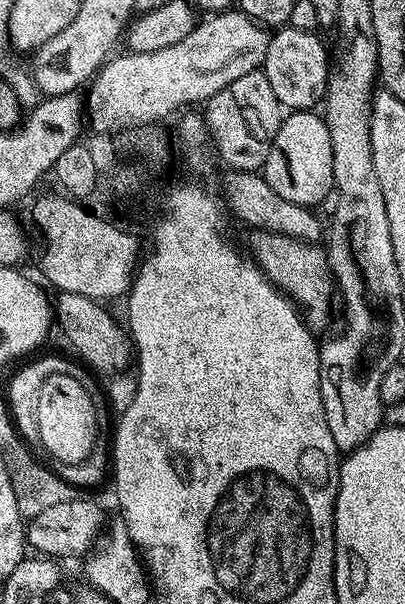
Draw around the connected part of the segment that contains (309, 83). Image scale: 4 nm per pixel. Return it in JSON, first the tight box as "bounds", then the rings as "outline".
{"bounds":[262,27,330,111],"outline":[[[291,27],[277,28],[269,36],[262,68],[266,79],[270,79],[270,88],[274,90],[278,103],[285,110],[312,111],[324,100],[324,92],[328,89],[330,61],[328,65],[328,49],[316,36],[317,34],[313,31],[298,31]]]}

